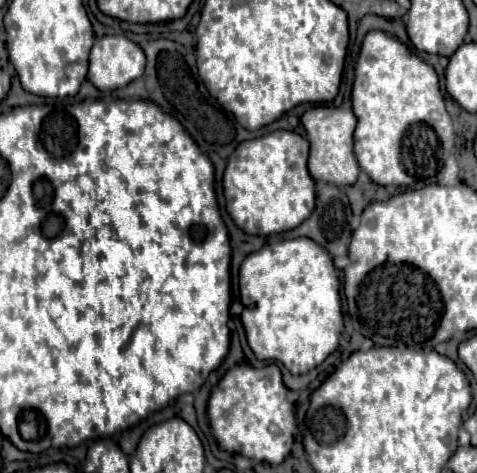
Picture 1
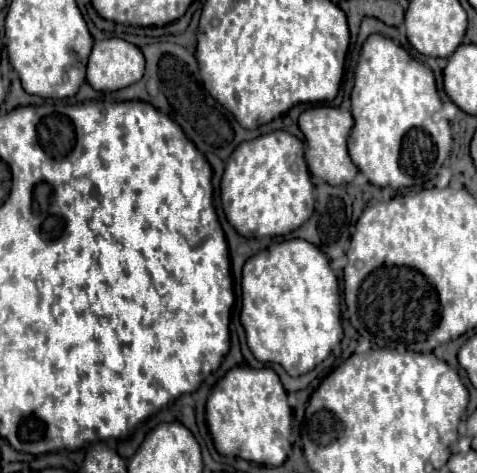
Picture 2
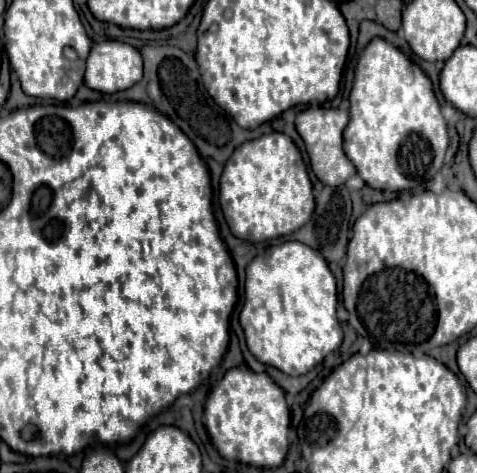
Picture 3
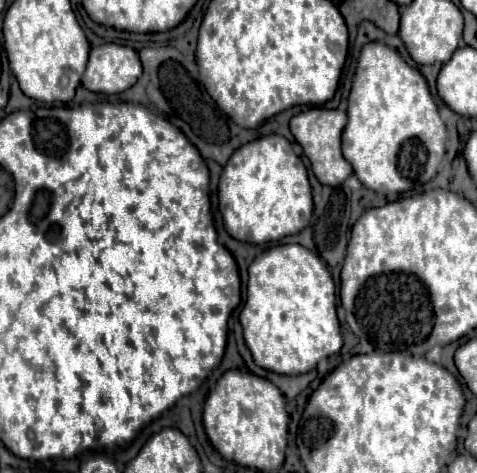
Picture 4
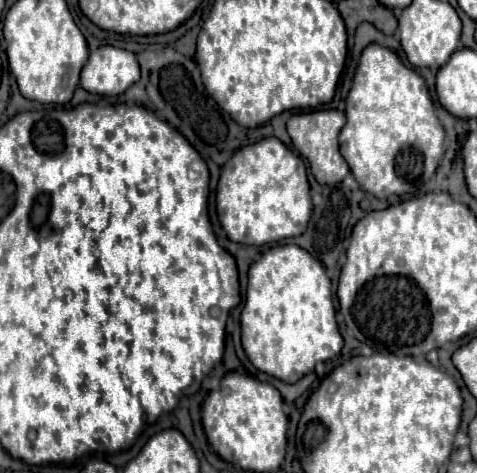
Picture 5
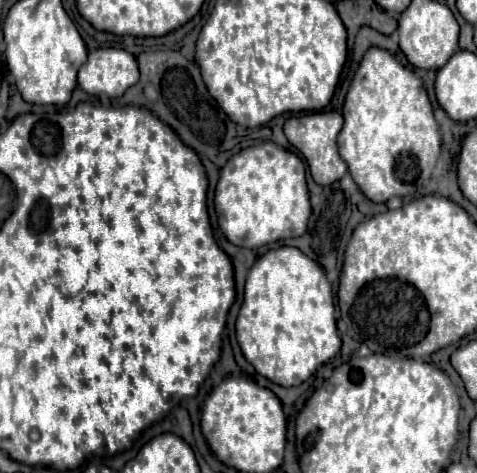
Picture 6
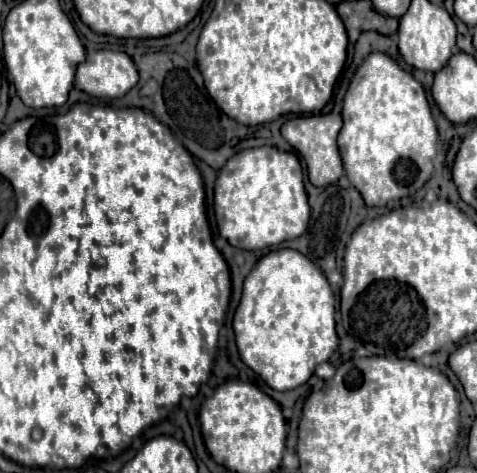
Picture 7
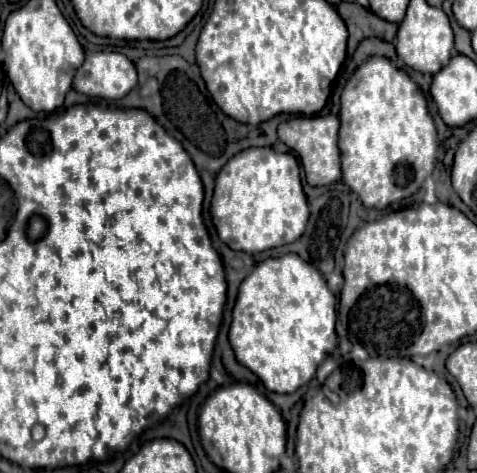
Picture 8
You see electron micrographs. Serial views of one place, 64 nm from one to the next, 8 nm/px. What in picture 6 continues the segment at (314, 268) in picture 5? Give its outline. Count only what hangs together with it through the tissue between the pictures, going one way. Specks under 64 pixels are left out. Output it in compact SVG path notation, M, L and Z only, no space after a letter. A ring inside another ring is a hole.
M282 246L276 250L268 250L248 272L244 302L236 318L236 338L244 358L254 366L258 374L268 378L270 382L290 388L308 380L314 370L320 364L328 362L342 346L336 330L332 286L324 270L298 248Z

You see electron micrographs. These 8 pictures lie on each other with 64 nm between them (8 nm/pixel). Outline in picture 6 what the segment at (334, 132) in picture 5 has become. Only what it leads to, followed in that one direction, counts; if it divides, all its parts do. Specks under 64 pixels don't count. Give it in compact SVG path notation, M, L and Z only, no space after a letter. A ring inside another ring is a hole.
M314 112L314 114L294 116L294 118L286 120L286 124L284 124L284 134L286 134L288 142L296 150L300 150L300 154L306 158L312 180L320 186L328 186L328 184L340 180L348 172L344 160L340 158L338 148L336 148L336 136L342 130L342 124L344 124L344 120L342 120L342 114L338 114L338 112Z

